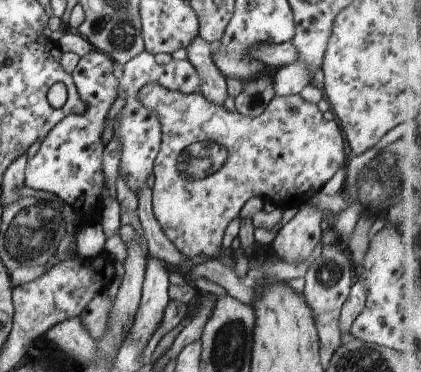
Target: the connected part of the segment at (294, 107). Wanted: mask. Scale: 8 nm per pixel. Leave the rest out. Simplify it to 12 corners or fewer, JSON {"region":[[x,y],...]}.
{"region":[[162,83],[152,211],[217,258],[251,198],[301,208],[344,164],[300,95],[254,118]]}

